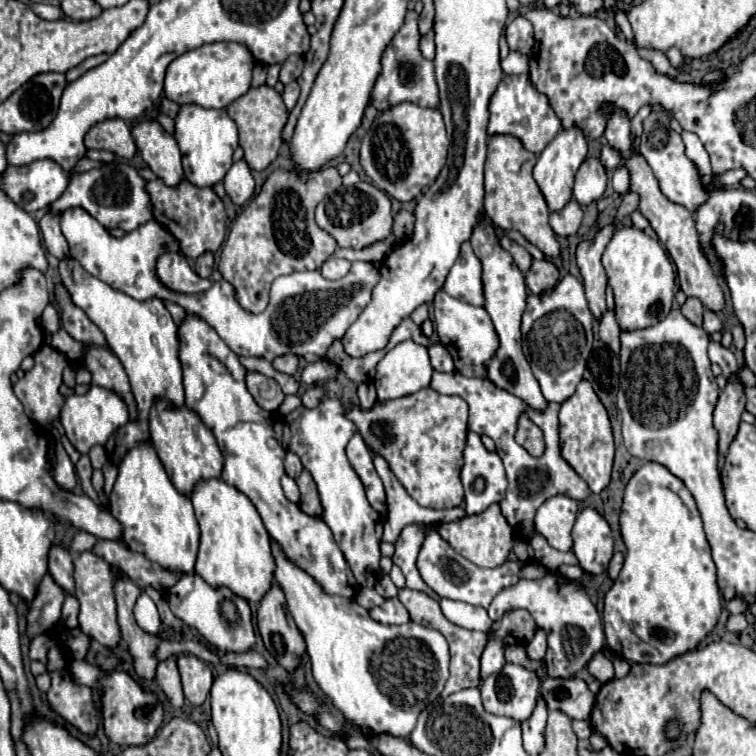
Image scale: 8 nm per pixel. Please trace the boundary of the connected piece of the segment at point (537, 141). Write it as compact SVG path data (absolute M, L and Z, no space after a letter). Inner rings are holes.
M506 75L492 101L490 101L490 123L488 123L488 135L514 135L522 141L524 149L538 155L552 139L554 135L562 129L558 117L554 115L554 111L548 105L546 95L538 93L528 75Z

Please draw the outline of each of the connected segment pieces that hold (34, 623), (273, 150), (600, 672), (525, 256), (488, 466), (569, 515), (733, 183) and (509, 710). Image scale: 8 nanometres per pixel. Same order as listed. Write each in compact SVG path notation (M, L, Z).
M44 575L36 591L36 597L30 601L28 615L26 615L26 635L30 641L46 633L60 621L64 597L66 597L64 591L52 581L52 577Z
M262 85L258 89L250 89L246 95L238 97L228 105L228 115L238 125L240 133L240 147L244 149L244 159L250 165L252 171L264 171L278 155L284 139L282 129L288 121L288 109L282 101L282 97L268 85Z
M600 651L596 653L596 657L592 657L592 661L588 663L588 671L590 675L594 675L598 681L610 681L614 677L614 667L612 661Z
M506 235L500 239L500 245L514 257L514 263L518 265L518 269L520 269L522 273L526 273L528 267L530 267L530 263L532 263L532 255L530 255L522 245L518 245L514 239L510 239L510 237L506 237Z
M468 433L468 441L464 447L464 455L462 455L462 467L460 467L460 481L464 485L464 501L466 501L466 513L468 515L476 515L482 513L484 509L488 509L492 503L498 503L504 497L506 491L506 473L504 473L504 465L502 459L496 453L490 453L482 441L480 435L476 433Z
M556 495L544 501L536 511L534 527L558 551L570 551L572 525L578 515L578 503L566 495Z
M744 169L729 170L720 176L713 178L713 183L721 184L724 188L737 187L740 181L747 176Z
M506 663L500 673L494 673L482 681L480 691L488 713L526 721L532 715L540 695L540 677L532 669Z

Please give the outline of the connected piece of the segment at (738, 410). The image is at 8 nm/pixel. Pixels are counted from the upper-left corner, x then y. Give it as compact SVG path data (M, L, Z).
M738 377L730 379L726 389L722 391L716 409L714 409L714 427L718 433L718 455L724 459L728 455L730 443L736 437L738 425L740 425L740 415L744 413L744 387Z

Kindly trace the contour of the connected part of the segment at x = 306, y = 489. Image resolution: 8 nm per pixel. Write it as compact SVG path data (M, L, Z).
M302 471L300 477L296 479L298 487L300 487L300 509L310 515L310 517L320 517L322 515L322 505L320 505L320 497L318 497L318 489L316 483L310 475L310 471Z

